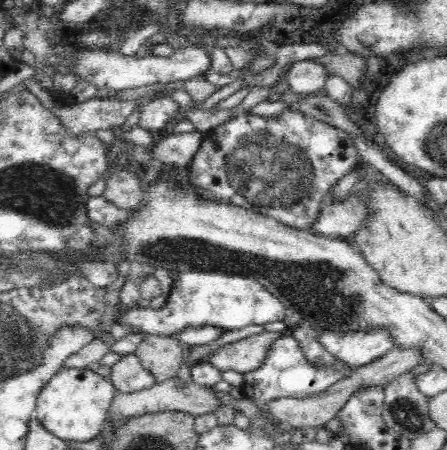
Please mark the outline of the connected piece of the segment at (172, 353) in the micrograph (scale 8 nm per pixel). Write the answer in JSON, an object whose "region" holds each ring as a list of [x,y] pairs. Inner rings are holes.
{"region":[[[145,334],[135,352],[155,382],[163,382],[176,377],[186,350],[184,344],[171,336]]]}

